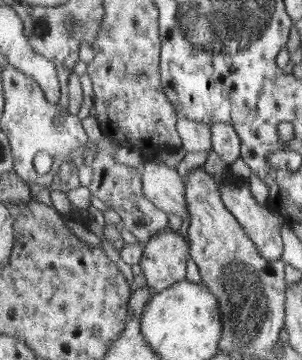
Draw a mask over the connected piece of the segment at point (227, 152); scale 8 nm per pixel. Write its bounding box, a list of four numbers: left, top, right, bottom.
[211,123,242,168]

